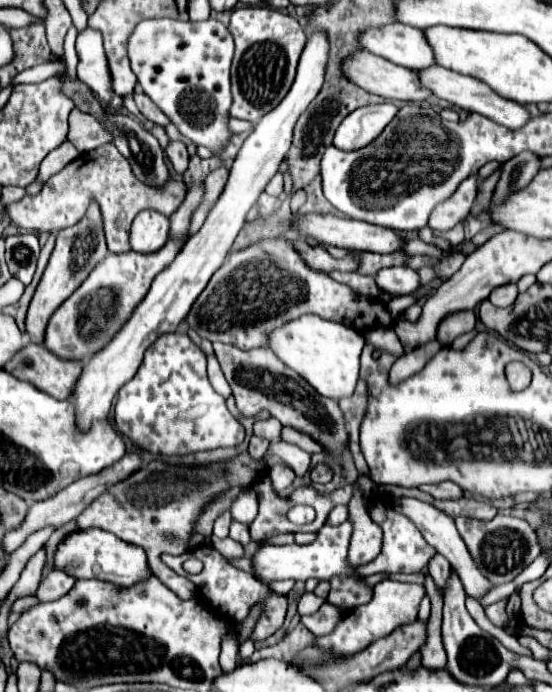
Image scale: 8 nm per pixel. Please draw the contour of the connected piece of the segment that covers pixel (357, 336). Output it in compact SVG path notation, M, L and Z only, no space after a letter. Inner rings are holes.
M305 315L289 321L289 325L275 329L273 337L269 337L271 351L285 361L285 365L295 369L319 395L335 401L353 395L359 381L359 355L363 345L363 333L317 315Z

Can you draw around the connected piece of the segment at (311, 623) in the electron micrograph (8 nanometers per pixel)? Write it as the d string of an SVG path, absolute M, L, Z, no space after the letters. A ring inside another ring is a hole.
M323 603L319 607L319 611L311 613L311 615L303 615L301 623L315 635L325 635L329 631L333 631L333 625L339 621L339 617L343 617L343 609L337 609L335 605L327 605Z

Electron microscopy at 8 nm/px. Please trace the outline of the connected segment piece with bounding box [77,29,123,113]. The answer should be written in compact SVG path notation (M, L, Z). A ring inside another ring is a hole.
M85 29L83 33L79 33L77 55L79 55L77 77L87 87L91 87L93 93L97 93L97 97L107 105L107 109L115 113L123 109L123 99L109 91L109 67L105 61L101 33L97 33L95 29Z

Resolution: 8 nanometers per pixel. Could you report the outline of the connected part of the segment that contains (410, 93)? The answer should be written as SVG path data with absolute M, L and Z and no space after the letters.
M369 51L357 53L357 57L349 57L349 61L345 61L345 77L349 77L349 81L361 85L365 91L381 95L385 99L399 99L399 101L409 101L409 103L423 103L431 93L429 89L423 87L419 73L411 71L407 67L395 65L387 59L381 59Z

